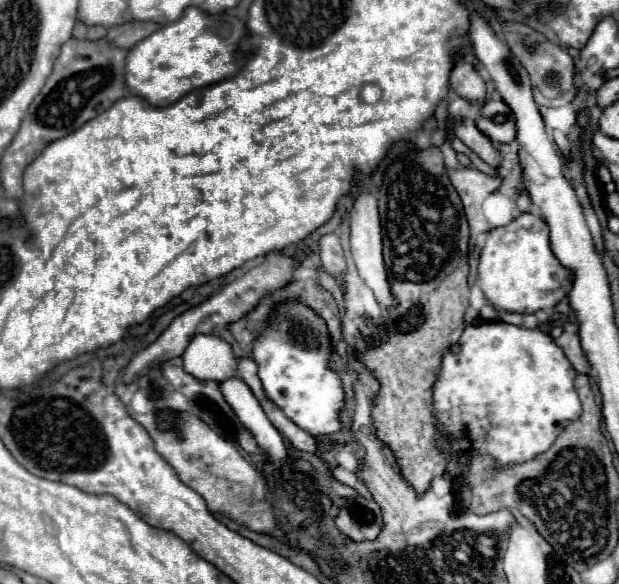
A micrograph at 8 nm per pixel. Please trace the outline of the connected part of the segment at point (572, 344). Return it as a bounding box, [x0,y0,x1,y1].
[555,324,591,374]

